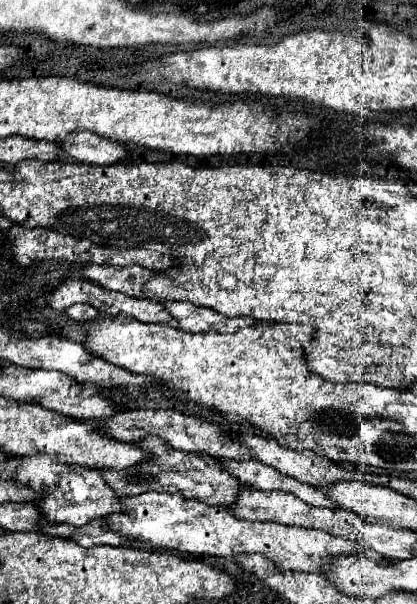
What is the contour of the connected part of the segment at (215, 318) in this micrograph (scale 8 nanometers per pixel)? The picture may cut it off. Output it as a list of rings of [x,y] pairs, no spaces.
[[[160,301],[168,315],[176,321],[176,327],[182,331],[220,331],[220,333],[234,333],[242,327],[250,327],[256,319],[250,317],[234,317],[226,319],[224,315],[208,309],[196,307],[192,303],[178,303],[178,301]]]

